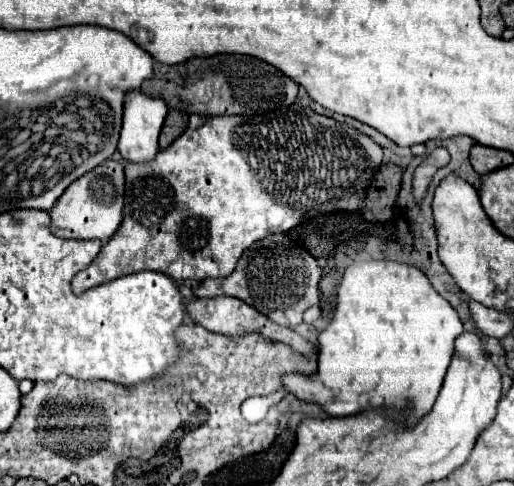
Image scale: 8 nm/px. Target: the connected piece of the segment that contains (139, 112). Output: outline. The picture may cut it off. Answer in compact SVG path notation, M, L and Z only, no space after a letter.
M131 92L125 98L123 128L117 150L127 162L147 162L159 152L159 132L167 116L167 106L161 98Z

